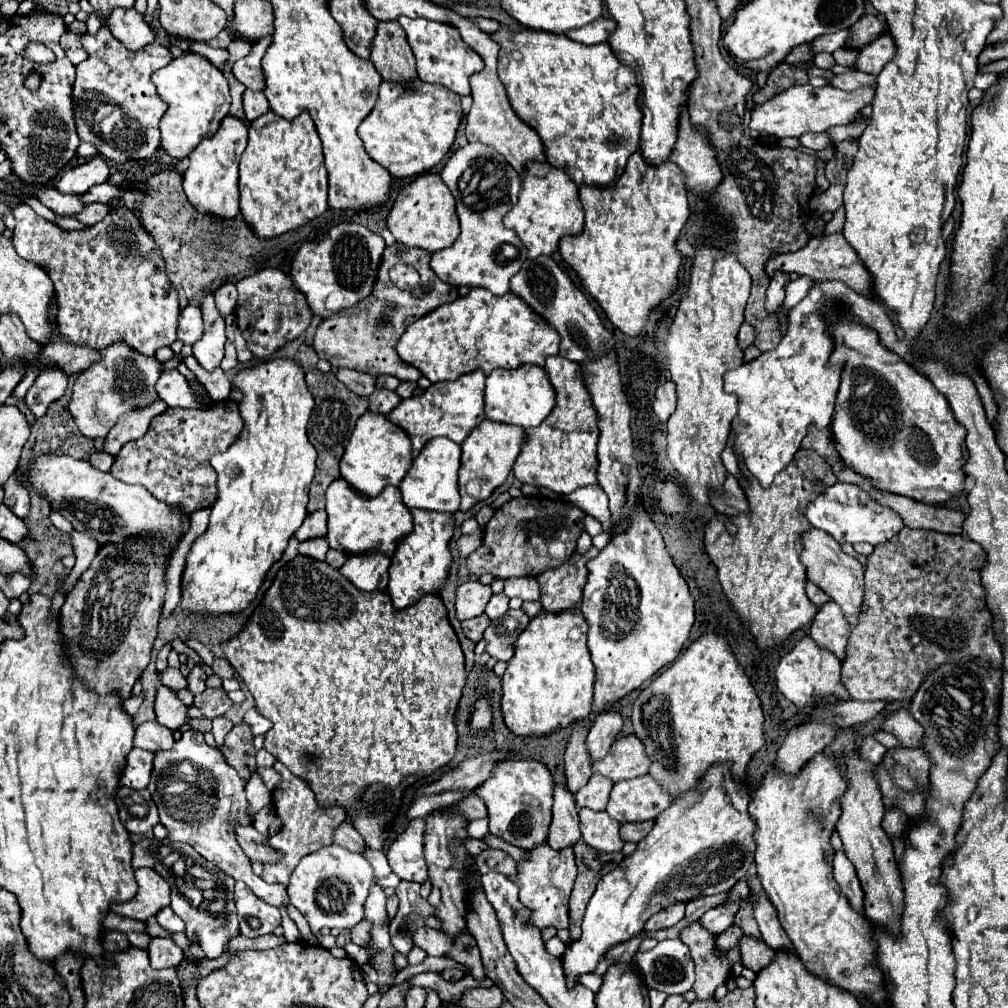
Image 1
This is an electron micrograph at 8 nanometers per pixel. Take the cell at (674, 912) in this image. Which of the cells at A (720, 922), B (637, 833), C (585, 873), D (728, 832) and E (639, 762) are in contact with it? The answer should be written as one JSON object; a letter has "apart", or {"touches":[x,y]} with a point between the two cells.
{"A":"apart","B":"apart","C":"apart","D":{"touches":[661,909]},"E":"apart"}

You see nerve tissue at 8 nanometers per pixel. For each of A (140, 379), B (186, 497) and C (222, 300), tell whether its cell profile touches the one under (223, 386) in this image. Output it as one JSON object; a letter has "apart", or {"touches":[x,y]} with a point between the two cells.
{"A":"apart","B":{"touches":[220,400]},"C":"apart"}

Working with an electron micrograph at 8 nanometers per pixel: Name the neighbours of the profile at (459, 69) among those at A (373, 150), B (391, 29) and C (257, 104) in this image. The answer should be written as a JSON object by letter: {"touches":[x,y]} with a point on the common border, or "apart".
{"A":{"touches":[440,85]},"B":{"touches":[409,46]},"C":"apart"}

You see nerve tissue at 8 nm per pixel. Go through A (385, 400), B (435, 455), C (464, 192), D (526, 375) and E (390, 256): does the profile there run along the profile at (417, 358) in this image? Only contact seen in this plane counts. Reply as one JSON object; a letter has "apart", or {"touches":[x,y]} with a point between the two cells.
{"A":"apart","B":"apart","C":{"touches":[491,291]},"D":{"touches":[515,368]},"E":{"touches":[406,329]}}

